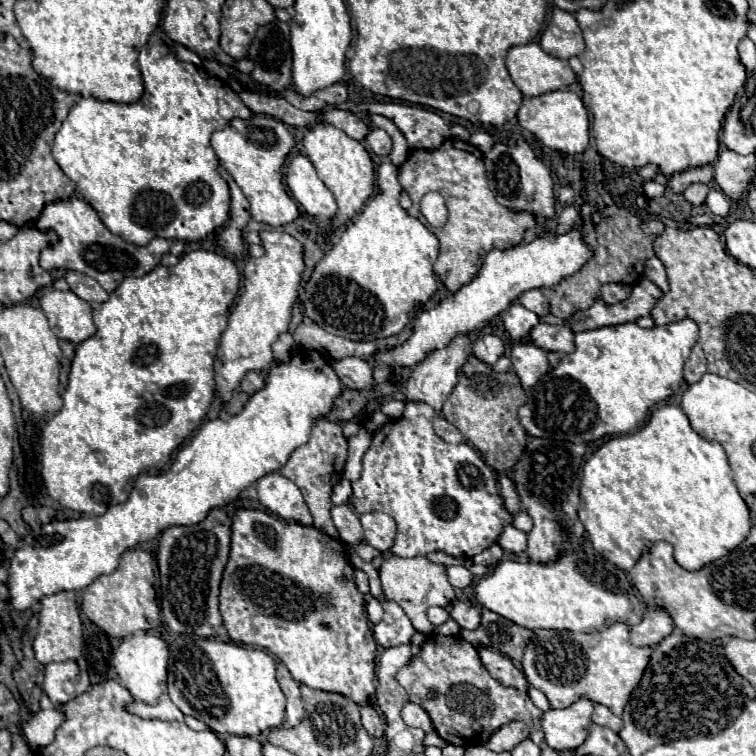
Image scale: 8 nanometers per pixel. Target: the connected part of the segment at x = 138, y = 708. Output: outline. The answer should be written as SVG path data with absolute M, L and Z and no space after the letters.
M162 694L160 700L156 704L144 704L144 702L134 702L128 706L128 710L132 714L144 716L144 718L160 718L160 720L184 720L184 714L180 712L180 708L176 708L170 700L168 694Z

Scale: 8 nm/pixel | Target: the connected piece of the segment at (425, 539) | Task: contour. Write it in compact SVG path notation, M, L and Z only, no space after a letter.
M406 404L402 418L388 420L374 432L372 444L362 460L362 476L358 482L352 482L356 494L352 492L350 504L359 515L388 512L396 520L398 534L390 550L396 556L426 556L432 550L442 550L466 560L490 548L504 530L506 520L514 520L514 516L504 508L496 472L472 446L444 442L432 428L434 416L436 410L428 404Z

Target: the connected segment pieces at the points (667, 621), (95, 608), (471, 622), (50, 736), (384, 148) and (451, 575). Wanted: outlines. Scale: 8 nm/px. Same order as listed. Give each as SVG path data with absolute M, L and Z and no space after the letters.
M648 608L642 620L630 628L630 640L636 646L654 646L672 630L674 622L666 608Z
M130 548L122 554L118 570L96 578L82 594L82 612L104 632L124 638L138 630L152 630L160 621L160 607L154 590L152 554L142 548Z
M454 602L450 608L450 616L458 622L460 628L476 630L480 626L480 612L470 602Z
M58 708L40 710L40 712L32 714L24 722L24 734L28 738L30 748L38 750L40 746L50 744L54 740L54 730L60 726L62 720L64 720L64 716L62 716L62 712Z
M372 128L368 132L368 136L364 138L364 142L366 142L368 150L374 152L374 154L378 154L378 156L388 156L388 152L392 148L390 136L384 130L380 130L380 128Z
M450 566L446 570L446 574L448 574L448 580L454 588L466 588L474 580L472 572L466 566Z

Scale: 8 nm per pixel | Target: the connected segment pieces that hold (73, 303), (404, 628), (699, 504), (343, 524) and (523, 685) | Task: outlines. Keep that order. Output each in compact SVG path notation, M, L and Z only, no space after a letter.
M48 290L40 298L40 308L48 318L52 332L60 340L80 344L96 332L90 304L78 298L74 292Z
M386 604L384 618L374 625L372 630L376 636L376 642L382 648L408 644L408 640L416 632L410 618L404 614L404 610L398 604Z
M670 404L654 408L648 424L640 432L614 436L594 452L582 470L580 500L582 508L578 516L592 546L622 570L630 570L660 540L674 546L676 560L682 568L700 570L742 544L752 526L750 510L732 480L724 448L694 432L682 408Z
M348 504L344 506L334 506L332 508L332 520L340 532L340 538L346 542L346 544L366 544L366 538L364 538L364 530L362 530L362 524L360 524L360 518L358 514L354 514L350 510Z
M480 648L480 658L482 658L482 664L486 666L486 670L496 678L500 680L500 684L504 686L512 686L512 688L520 688L520 690L526 690L528 688L528 682L524 678L524 674L512 664L512 660L500 652L494 652L494 650L488 650L488 648Z

